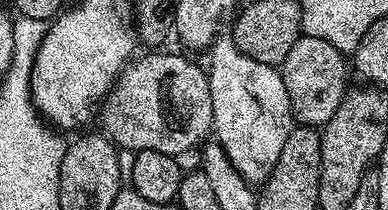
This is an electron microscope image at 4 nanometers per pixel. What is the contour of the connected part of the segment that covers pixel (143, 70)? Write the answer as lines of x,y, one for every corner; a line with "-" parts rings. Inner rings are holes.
148,51
145,57
137,56
125,65
112,86
111,93
104,98
98,117
104,120
103,132
113,145
135,151
162,151
166,155
179,158
180,153
190,152
195,145
203,146
213,132
210,83
207,72
201,66
199,69
190,58
183,57
188,55
183,52
160,52
164,51

